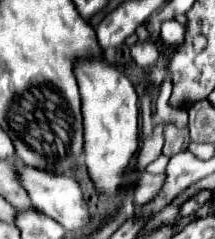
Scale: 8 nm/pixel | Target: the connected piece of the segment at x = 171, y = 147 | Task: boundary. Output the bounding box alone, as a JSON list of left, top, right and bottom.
[162,122,190,156]

